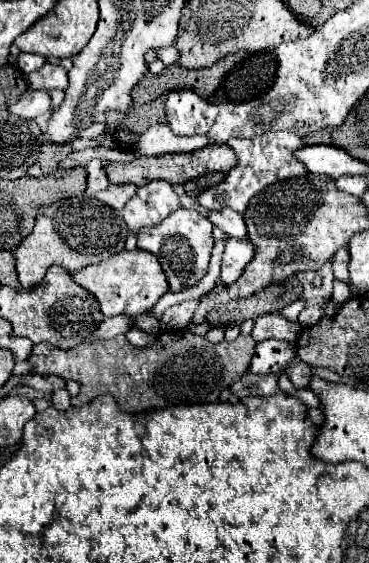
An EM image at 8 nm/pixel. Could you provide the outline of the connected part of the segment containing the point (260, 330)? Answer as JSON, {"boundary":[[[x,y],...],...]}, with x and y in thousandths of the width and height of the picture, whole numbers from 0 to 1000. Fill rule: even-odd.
{"boundary":[[[726,556],[694,567],[688,584],[683,584],[683,602],[694,609],[715,602],[764,602],[764,606],[802,609],[813,591],[818,591],[818,581],[808,574],[775,570],[759,556]]]}

